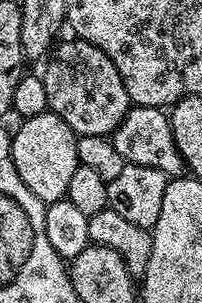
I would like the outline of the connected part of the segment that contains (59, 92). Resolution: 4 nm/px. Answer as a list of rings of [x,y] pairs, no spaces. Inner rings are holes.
[[[70,37],[67,41],[60,40],[48,58],[46,69],[42,70],[43,84],[45,85],[48,110],[61,117],[76,136],[110,136],[114,134],[117,125],[124,120],[132,107],[131,98],[125,90],[121,75],[109,57],[91,42],[78,37]]]

